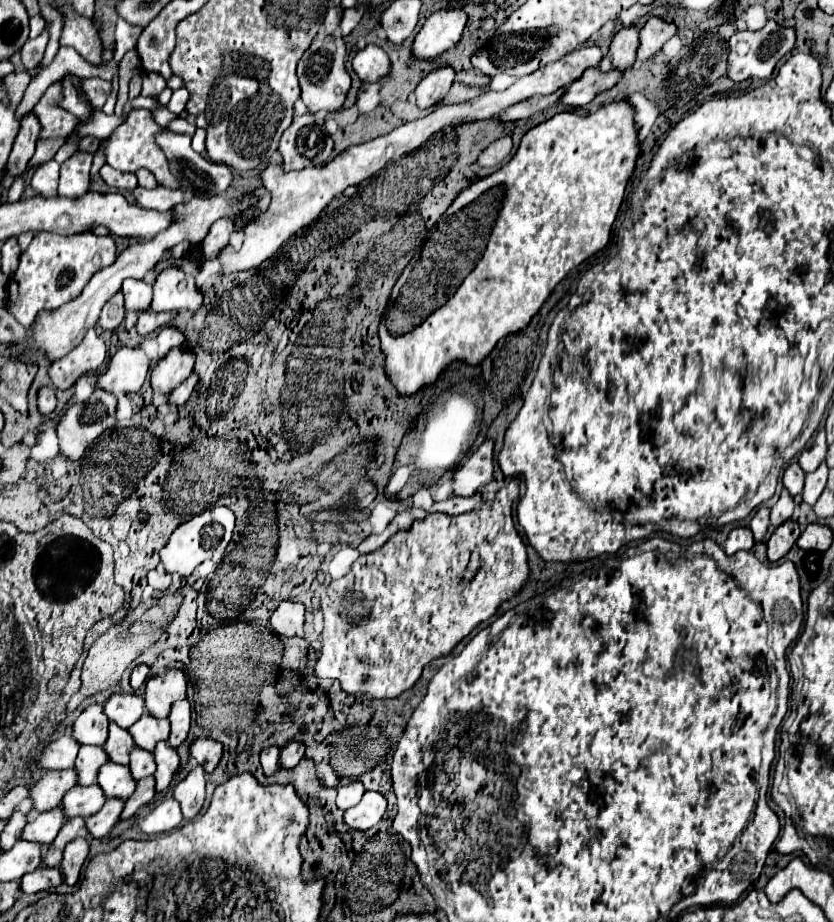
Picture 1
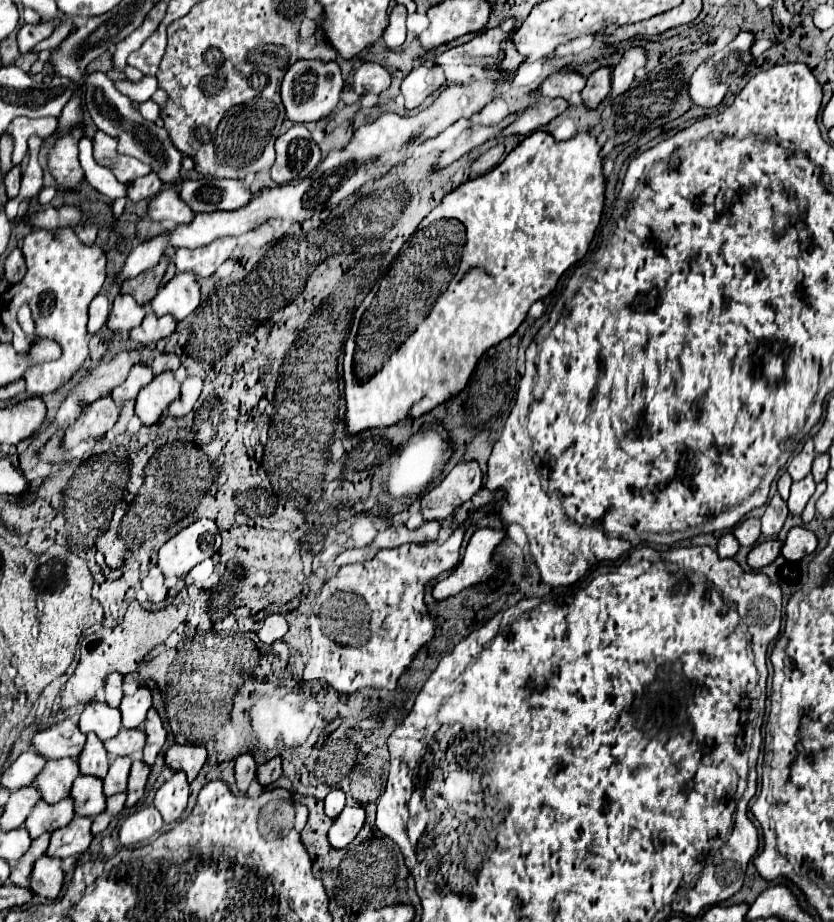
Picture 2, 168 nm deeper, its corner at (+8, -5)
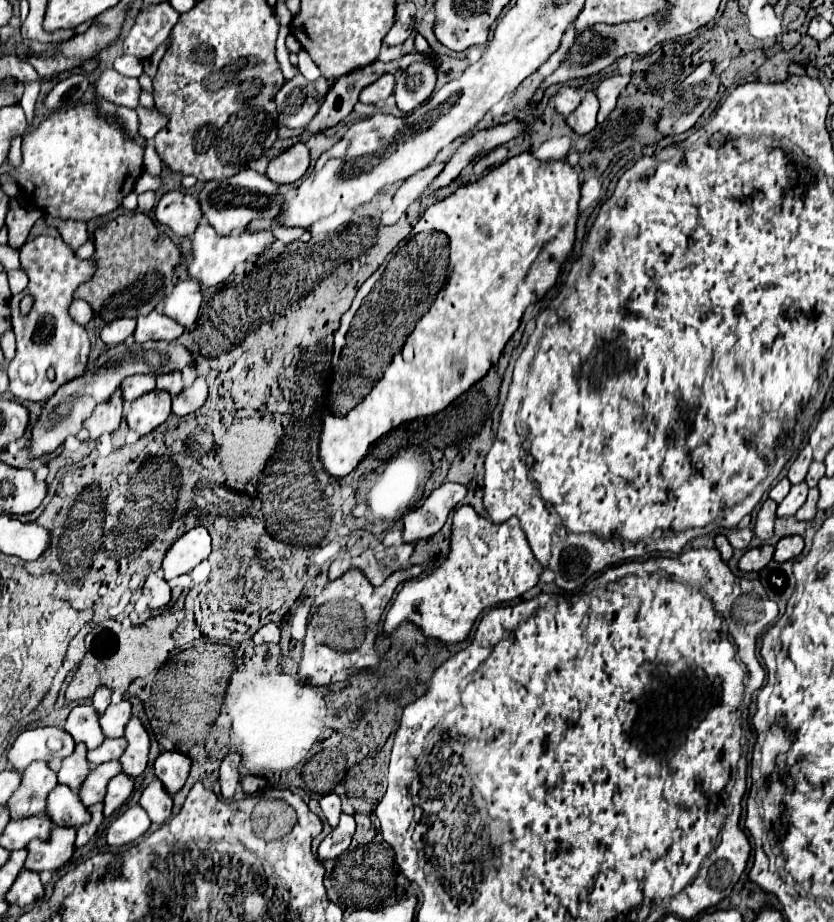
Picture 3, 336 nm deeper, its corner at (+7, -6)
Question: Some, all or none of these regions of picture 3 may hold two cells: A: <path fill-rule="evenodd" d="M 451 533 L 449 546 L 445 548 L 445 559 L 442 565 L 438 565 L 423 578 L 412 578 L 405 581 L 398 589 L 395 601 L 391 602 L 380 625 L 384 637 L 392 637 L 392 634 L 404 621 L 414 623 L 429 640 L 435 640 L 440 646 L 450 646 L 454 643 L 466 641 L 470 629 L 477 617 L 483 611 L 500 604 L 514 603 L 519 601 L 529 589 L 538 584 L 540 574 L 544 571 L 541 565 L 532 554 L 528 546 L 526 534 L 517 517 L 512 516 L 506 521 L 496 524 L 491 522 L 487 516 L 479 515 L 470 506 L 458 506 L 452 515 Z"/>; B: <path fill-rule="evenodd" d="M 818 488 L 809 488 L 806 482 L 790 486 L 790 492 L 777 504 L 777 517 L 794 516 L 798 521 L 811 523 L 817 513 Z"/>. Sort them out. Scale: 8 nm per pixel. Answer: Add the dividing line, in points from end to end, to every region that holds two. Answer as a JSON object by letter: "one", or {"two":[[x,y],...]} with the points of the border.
{"A":"one","B":{"two":[[809,488],[804,502],[793,515]]}}

